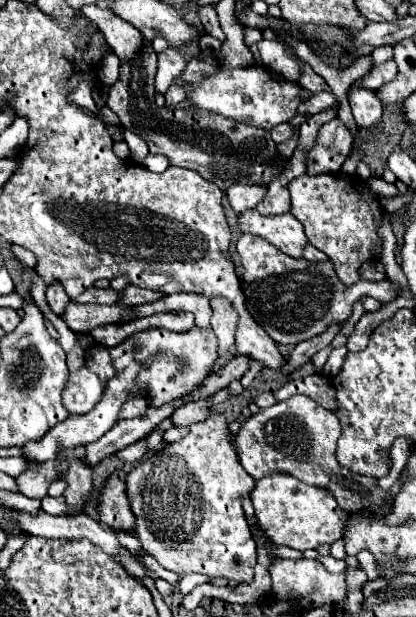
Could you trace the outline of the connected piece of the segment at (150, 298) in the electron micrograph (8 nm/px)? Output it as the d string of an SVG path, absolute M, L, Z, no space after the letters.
M128 286L124 292L122 292L122 298L118 304L124 304L124 306L138 306L138 304L152 304L156 300L160 300L164 294L160 292L154 292L154 290L146 290L146 288L138 288L138 286Z

